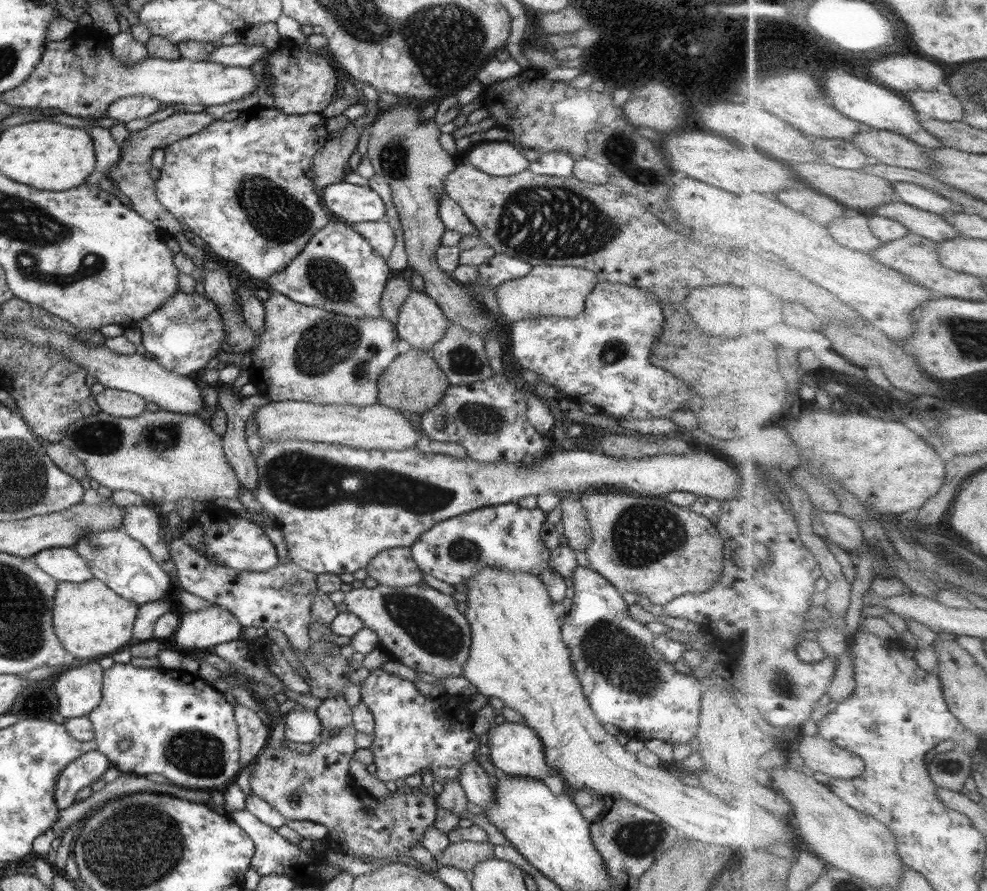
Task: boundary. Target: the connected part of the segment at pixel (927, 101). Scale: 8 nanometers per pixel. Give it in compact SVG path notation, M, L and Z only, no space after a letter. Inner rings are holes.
M917 90L905 94L914 100L918 112L930 114L936 120L962 121L965 117L965 104L956 95L944 94L941 90Z

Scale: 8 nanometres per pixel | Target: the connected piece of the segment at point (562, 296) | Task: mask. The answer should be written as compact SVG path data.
M538 265L522 278L508 280L495 288L502 312L502 324L538 316L574 318L584 309L587 296L598 285L595 272L572 265Z

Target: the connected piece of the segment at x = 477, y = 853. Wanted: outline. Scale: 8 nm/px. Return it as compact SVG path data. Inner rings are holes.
M490 841L454 842L433 857L444 866L453 866L469 874L478 862L494 857L493 845Z

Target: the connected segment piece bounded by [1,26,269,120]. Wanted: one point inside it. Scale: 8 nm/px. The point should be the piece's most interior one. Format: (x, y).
(79, 76)

